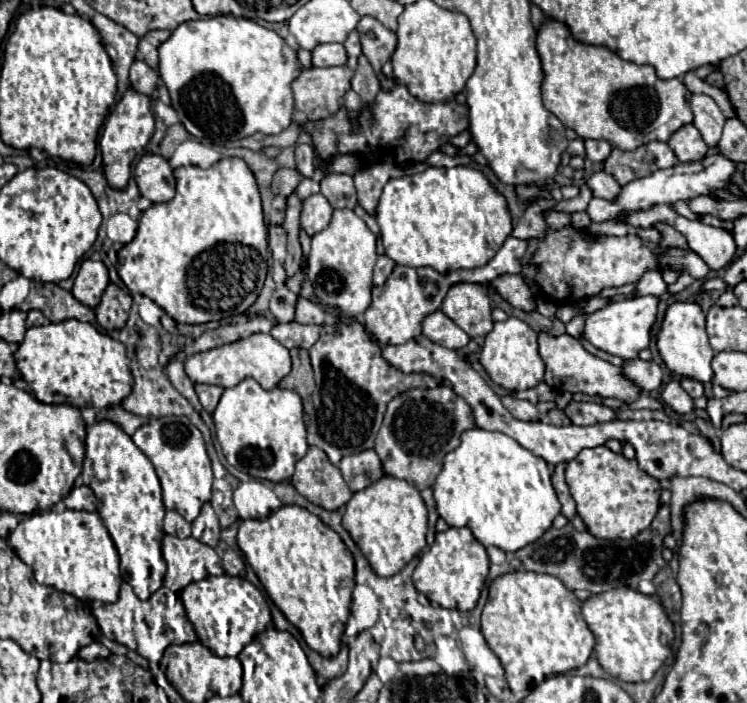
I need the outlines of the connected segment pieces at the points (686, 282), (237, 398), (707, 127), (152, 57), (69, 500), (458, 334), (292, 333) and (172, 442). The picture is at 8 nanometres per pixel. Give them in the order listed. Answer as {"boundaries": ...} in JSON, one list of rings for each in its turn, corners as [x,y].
{"boundaries":[[[[683,273],[674,284],[668,285],[667,289],[671,294],[676,294],[690,286],[693,282],[694,279],[689,274]]],[[[253,378],[223,392],[213,412],[213,422],[227,462],[257,480],[289,482],[297,460],[301,460],[309,448],[305,440],[301,396],[283,388],[263,390]]],[[[693,94],[691,96],[691,110],[693,110],[693,126],[701,132],[703,140],[715,148],[721,138],[721,130],[725,126],[725,118],[715,104],[715,100],[707,94]]],[[[151,30],[151,32],[147,32],[147,36],[143,36],[143,38],[139,40],[139,48],[137,48],[139,58],[141,58],[149,68],[153,68],[153,70],[157,68],[157,48],[159,48],[159,44],[165,42],[169,36],[171,36],[171,32],[167,32],[167,30]]],[[[81,484],[81,486],[75,486],[65,498],[63,498],[63,504],[71,510],[87,510],[87,512],[95,512],[97,510],[97,498],[95,494],[91,492],[89,486]]],[[[441,310],[429,314],[423,320],[423,334],[431,342],[451,348],[451,350],[461,350],[469,342],[469,336],[451,318],[447,318]]],[[[297,322],[275,324],[275,328],[271,328],[271,336],[289,350],[311,348],[317,342],[319,332],[321,332],[321,326],[317,324],[297,324]]],[[[165,416],[151,418],[147,424],[137,428],[131,436],[135,446],[151,460],[163,490],[163,504],[167,510],[179,512],[187,522],[199,516],[199,510],[211,498],[211,460],[205,450],[201,432],[185,416]]]]}

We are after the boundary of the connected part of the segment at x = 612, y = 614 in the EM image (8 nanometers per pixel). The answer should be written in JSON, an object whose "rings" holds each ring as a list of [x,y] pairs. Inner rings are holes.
{"rings":[[[631,588],[593,594],[583,602],[583,618],[595,636],[595,656],[605,672],[621,682],[651,680],[671,654],[673,624],[661,602]]]}

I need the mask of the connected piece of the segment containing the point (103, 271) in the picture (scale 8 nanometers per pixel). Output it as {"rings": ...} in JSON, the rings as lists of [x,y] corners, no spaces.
{"rings":[[[83,260],[79,266],[79,272],[75,276],[73,282],[73,290],[71,294],[85,306],[95,308],[101,300],[103,290],[109,284],[109,276],[107,276],[107,268],[101,260]]]}

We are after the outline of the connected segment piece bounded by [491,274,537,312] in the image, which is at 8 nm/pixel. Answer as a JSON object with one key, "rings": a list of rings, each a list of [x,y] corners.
{"rings":[[[505,274],[505,276],[495,278],[491,284],[511,306],[521,308],[525,312],[535,310],[537,292],[523,282],[523,276],[507,276]]]}

